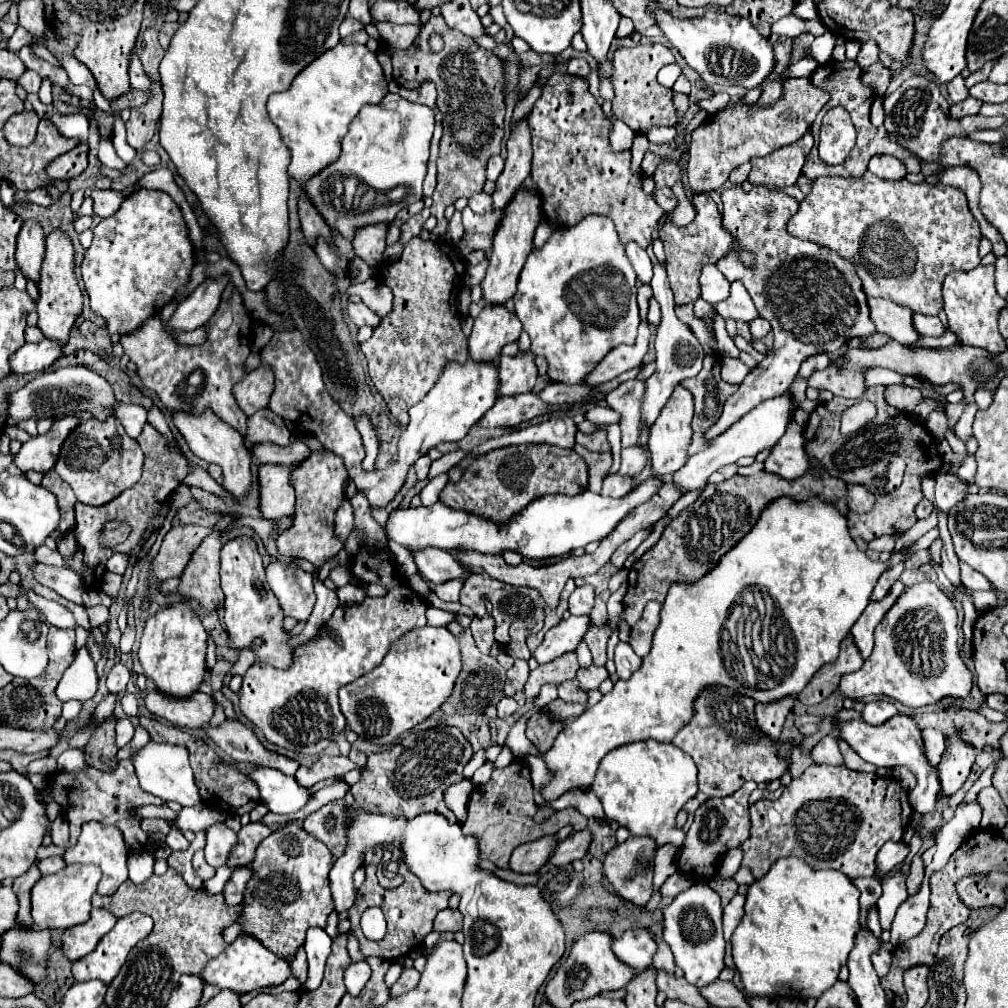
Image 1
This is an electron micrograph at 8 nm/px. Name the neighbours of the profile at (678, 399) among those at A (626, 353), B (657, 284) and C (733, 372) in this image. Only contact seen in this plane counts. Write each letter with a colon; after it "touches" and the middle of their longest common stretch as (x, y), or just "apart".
A: apart
B: touches (664, 405)
C: apart

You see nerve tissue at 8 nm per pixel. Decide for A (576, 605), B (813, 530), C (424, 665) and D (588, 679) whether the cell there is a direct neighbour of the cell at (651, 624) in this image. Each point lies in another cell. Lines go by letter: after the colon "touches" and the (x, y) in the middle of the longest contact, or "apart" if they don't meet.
A: apart
B: touches (654, 631)
C: apart
D: apart

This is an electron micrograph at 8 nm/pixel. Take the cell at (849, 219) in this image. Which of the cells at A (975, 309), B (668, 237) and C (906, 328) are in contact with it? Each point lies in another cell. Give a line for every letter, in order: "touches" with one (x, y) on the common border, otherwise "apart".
A: touches (950, 273)
B: apart
C: touches (891, 301)

